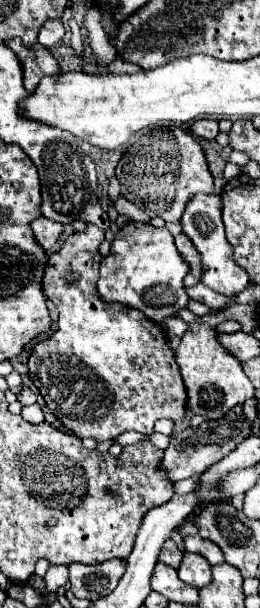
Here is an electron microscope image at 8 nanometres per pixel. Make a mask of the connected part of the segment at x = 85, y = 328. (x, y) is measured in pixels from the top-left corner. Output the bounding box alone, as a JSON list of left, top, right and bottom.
[29,224,187,442]

